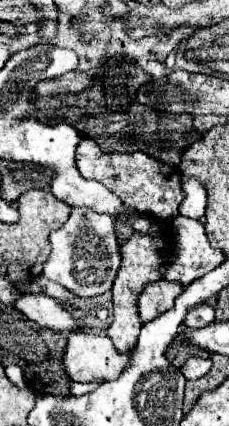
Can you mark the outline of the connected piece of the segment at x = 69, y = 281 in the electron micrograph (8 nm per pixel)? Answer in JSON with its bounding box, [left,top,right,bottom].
[43,208,121,298]

